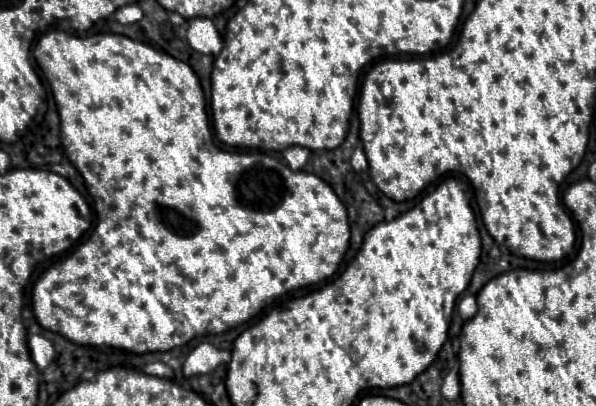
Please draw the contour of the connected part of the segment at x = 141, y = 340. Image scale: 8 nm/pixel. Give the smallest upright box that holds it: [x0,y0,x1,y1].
[32,31,350,355]

